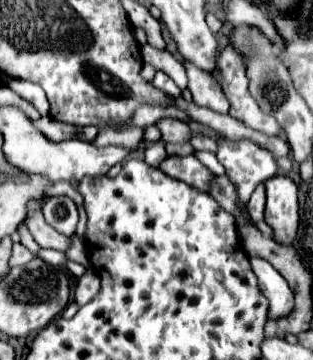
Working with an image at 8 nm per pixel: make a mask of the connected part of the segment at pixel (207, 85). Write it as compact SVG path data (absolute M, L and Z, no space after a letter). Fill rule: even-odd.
M185 62L185 68L187 68L187 76L189 76L187 88L193 94L193 102L201 104L201 106L209 106L211 110L215 110L219 114L227 114L229 100L221 92L219 84L207 72L199 70L191 62Z

